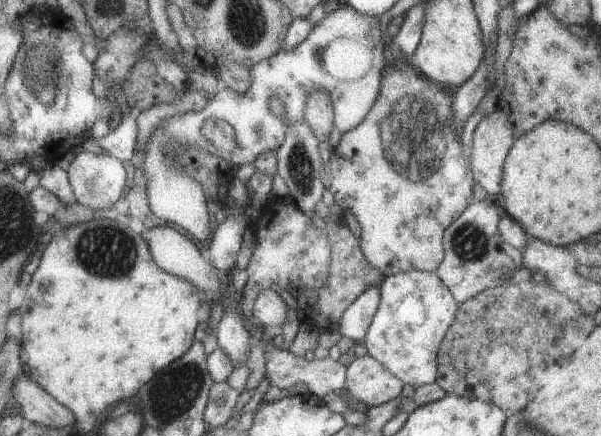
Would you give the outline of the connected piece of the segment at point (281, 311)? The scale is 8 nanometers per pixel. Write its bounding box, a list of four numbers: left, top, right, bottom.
[252,289,286,327]

